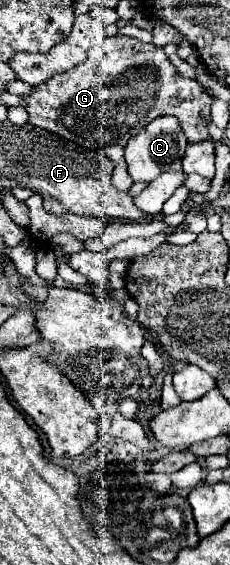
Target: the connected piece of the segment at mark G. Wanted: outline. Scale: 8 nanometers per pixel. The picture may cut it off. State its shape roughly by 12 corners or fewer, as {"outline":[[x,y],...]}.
{"outline":[[107,36],[21,96],[33,126],[105,150],[175,116],[209,138],[211,96],[163,48]]}

